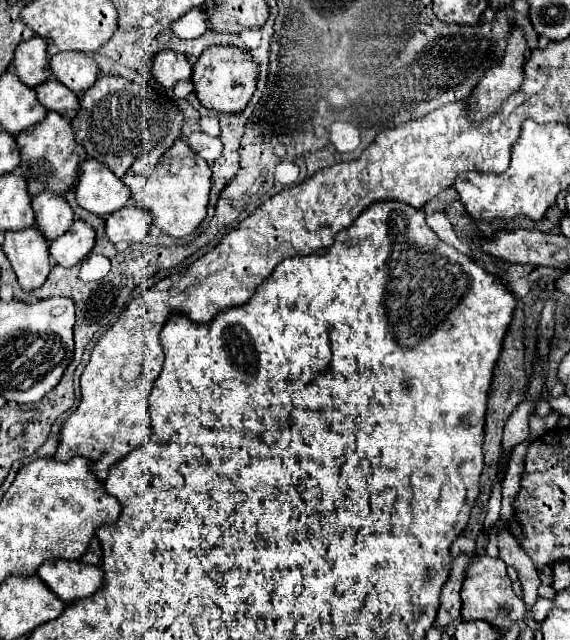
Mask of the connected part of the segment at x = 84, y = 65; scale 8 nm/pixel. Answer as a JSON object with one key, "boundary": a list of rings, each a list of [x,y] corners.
{"boundary":[[[62,52],[52,56],[50,70],[52,76],[70,88],[76,96],[82,96],[82,92],[88,90],[98,78],[96,62],[84,52]]]}

